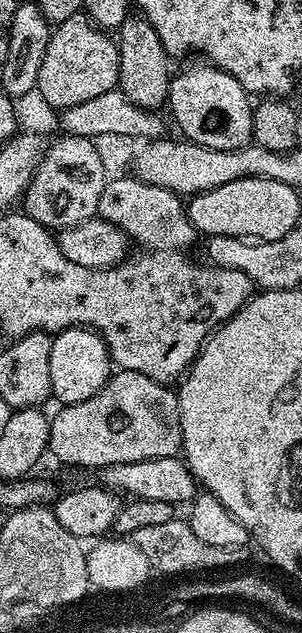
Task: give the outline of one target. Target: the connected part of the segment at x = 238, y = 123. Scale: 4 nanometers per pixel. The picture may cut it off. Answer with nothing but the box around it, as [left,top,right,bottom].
[167,64,253,150]

